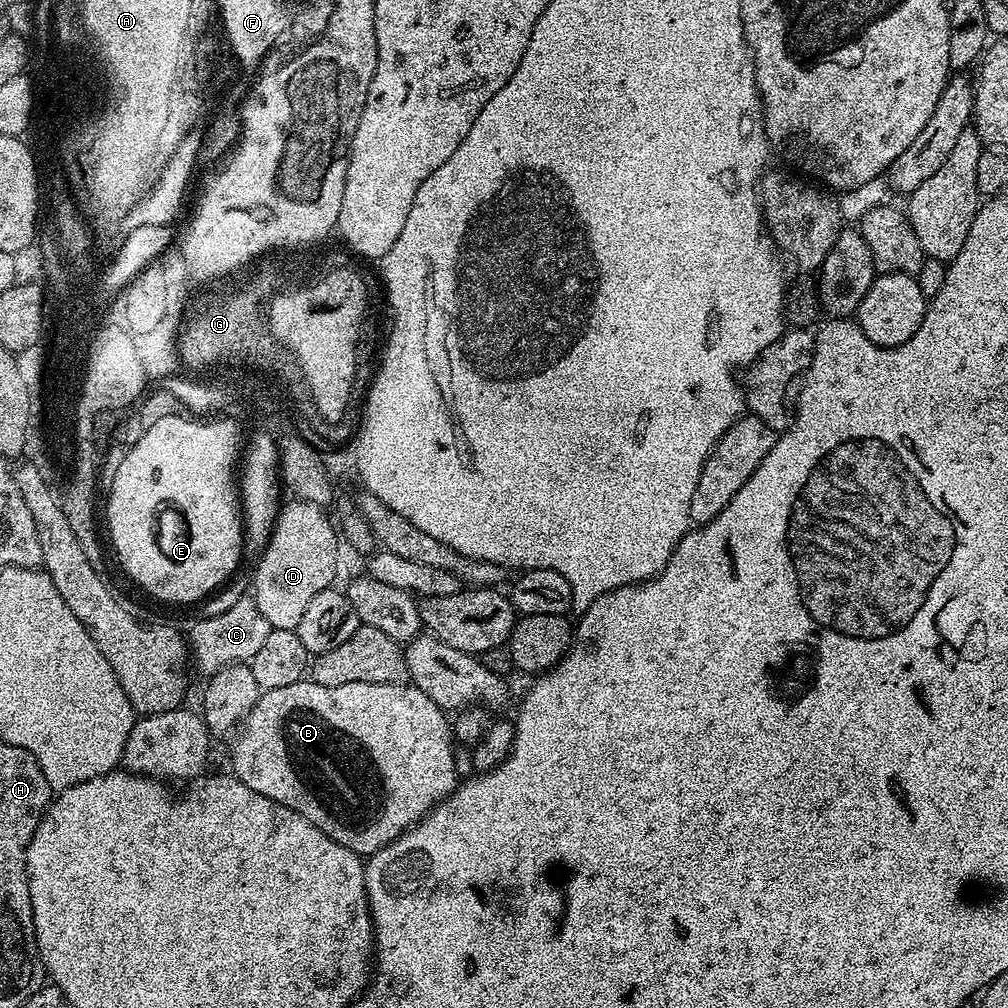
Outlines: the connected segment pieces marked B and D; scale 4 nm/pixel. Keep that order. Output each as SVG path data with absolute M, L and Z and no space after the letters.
M311 678L294 682L290 686L278 686L278 690L261 691L258 702L248 712L235 733L236 741L232 744L231 775L236 776L250 790L258 790L258 794L266 794L274 802L302 814L306 822L318 826L322 834L334 838L342 846L346 846L357 856L367 858L382 850L390 842L394 842L408 828L413 828L431 808L448 799L458 783L455 770L455 747L453 725L446 718L445 709L439 708L422 690L411 683L407 684L375 684L374 682L350 682L346 686L318 686Z
M295 498L289 501L289 504L287 501L281 507L266 550L259 560L255 561L256 593L254 593L254 599L258 610L262 610L262 618L266 618L266 622L270 622L272 628L295 632L298 622L302 622L302 614L306 614L306 606L310 606L310 598L314 598L314 594L322 594L322 590L333 587L337 583L335 581L336 567L340 564L342 540L338 535L337 525L333 521L332 524L328 521L328 516L324 513L327 511L321 505Z

